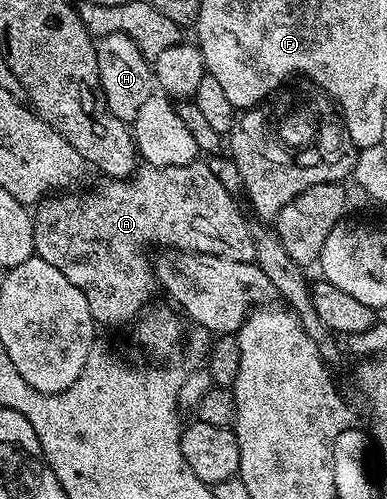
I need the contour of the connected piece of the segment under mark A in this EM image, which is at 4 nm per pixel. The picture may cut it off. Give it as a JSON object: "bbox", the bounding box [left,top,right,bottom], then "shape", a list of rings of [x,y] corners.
{"bbox":[33,162,253,325],"shape":[[[194,162],[184,164],[183,166],[163,166],[162,168],[141,166],[127,180],[111,180],[105,178],[100,182],[102,184],[98,188],[91,189],[90,192],[69,190],[64,194],[50,194],[46,196],[44,200],[36,205],[35,215],[33,216],[34,253],[43,257],[47,262],[51,262],[51,266],[55,266],[55,270],[59,270],[59,274],[63,274],[74,286],[79,286],[79,290],[83,290],[83,298],[87,298],[87,306],[91,306],[91,314],[98,325],[125,323],[128,325],[130,322],[136,321],[137,317],[154,303],[153,291],[158,291],[159,285],[157,277],[153,274],[153,265],[150,257],[145,257],[145,244],[165,244],[161,246],[169,250],[202,252],[203,254],[211,254],[219,258],[231,258],[235,262],[250,262],[253,260],[253,233],[251,231],[251,224],[245,221],[244,214],[237,209],[237,204],[233,201],[236,200],[234,193],[228,192],[223,186],[223,182],[219,182],[219,178],[215,178],[215,174],[207,171],[204,163]]]}

